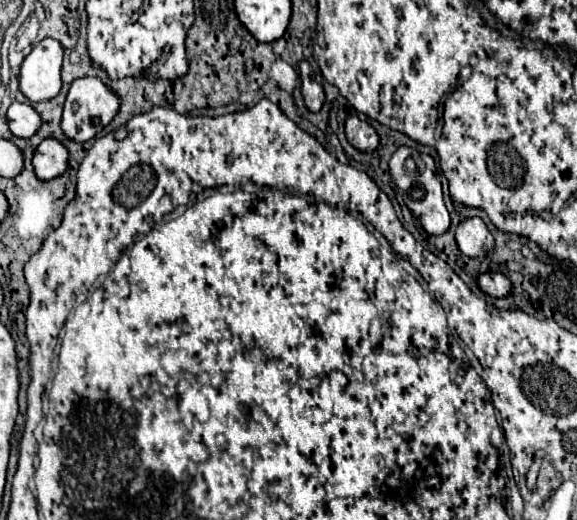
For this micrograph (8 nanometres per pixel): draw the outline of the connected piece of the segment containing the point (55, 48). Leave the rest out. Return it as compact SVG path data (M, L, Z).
M55 39L39 41L19 67L19 91L31 101L49 101L61 89L63 47Z

